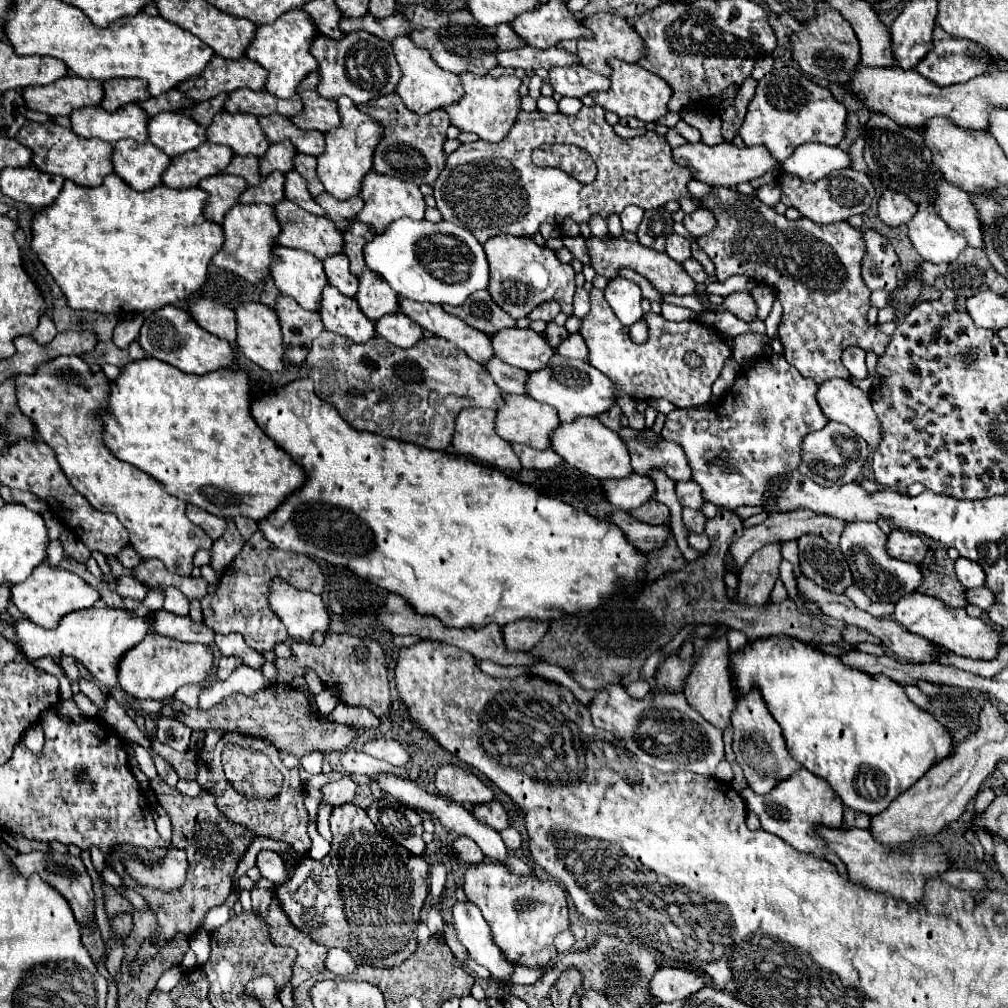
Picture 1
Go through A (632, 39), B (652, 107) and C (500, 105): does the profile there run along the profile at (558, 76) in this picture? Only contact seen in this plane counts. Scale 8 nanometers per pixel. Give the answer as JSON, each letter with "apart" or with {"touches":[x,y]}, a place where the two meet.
{"A":{"touches":[593,71]},"B":{"touches":[604,91]},"C":"apart"}

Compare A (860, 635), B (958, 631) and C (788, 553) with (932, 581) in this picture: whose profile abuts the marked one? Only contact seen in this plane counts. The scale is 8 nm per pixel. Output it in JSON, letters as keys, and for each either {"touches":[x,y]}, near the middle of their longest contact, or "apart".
{"A":"apart","B":{"touches":[940,599]},"C":"apart"}

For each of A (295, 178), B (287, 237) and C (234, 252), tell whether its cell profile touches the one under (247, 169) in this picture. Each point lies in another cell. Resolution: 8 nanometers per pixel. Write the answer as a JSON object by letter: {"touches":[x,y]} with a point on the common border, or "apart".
{"A":"apart","B":"apart","C":"apart"}

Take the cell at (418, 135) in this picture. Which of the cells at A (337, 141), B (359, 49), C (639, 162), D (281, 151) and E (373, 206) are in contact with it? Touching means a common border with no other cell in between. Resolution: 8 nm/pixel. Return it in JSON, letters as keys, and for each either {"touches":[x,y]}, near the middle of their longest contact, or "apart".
{"A":{"touches":[382,132]},"B":{"touches":[376,98]},"C":{"touches":[441,169]},"D":"apart","E":{"touches":[396,178]}}

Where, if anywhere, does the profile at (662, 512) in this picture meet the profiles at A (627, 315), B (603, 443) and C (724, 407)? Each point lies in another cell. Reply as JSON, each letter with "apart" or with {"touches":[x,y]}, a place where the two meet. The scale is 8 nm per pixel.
{"A":"apart","B":"apart","C":"apart"}

